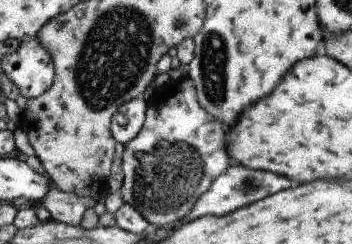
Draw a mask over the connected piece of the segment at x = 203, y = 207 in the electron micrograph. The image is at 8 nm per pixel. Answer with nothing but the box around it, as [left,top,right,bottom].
[183,164,293,222]

